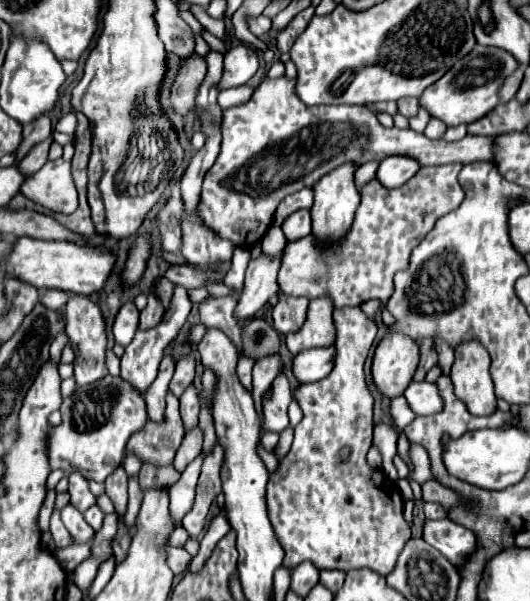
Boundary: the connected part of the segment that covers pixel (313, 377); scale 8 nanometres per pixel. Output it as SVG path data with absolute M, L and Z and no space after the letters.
M335 346L305 350L295 356L293 374L299 378L299 382L317 382L333 370L333 360Z

